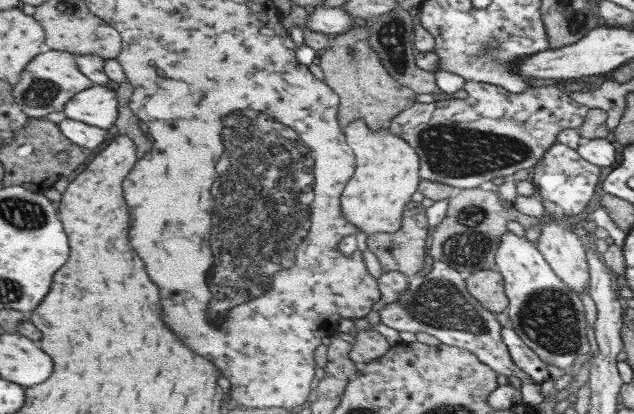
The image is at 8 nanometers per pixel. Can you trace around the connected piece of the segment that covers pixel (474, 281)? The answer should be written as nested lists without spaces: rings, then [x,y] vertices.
[[[498,269],[483,270],[466,277],[470,294],[491,311],[499,314],[510,308],[510,299],[506,293],[506,283],[503,274]]]

